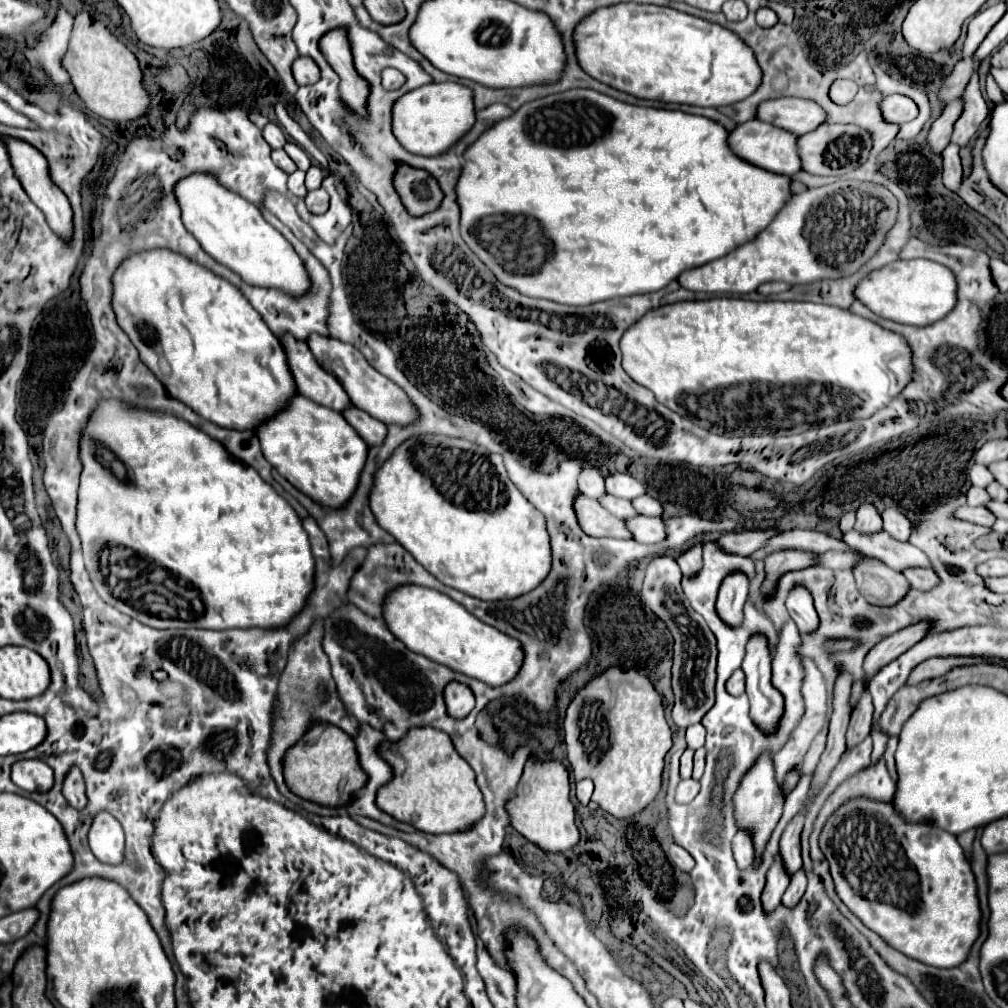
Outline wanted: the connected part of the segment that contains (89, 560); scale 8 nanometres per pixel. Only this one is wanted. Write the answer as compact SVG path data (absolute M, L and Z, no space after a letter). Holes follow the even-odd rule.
M103 400L99 402L97 410L93 412L83 440L81 440L81 460L83 460L83 472L81 472L81 486L79 486L79 504L77 504L77 532L83 542L83 556L85 566L91 574L91 580L95 584L95 590L103 600L109 600L117 610L123 614L151 626L151 628L205 628L205 630L229 630L229 628L281 628L281 624L289 624L301 608L305 608L305 600L309 600L309 592L313 588L313 552L309 552L309 536L305 536L305 528L301 524L301 518L291 508L291 504L281 498L271 484L267 484L253 468L241 464L239 460L233 460L225 448L191 426L185 420L179 420L177 416L163 414L163 412L151 412L151 410L137 410L129 408L127 404L121 404L119 400ZM97 448L105 448L113 454L115 460L119 460L125 470L127 478L119 480L109 464L105 464L97 452Z

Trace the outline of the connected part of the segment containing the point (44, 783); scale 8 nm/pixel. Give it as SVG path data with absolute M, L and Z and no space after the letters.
M21 760L13 764L11 780L25 792L47 792L54 785L54 772L42 760Z

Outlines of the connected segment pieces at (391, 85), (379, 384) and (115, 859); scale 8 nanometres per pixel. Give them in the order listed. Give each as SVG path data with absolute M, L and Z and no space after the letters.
M385 68L381 76L383 76L383 88L385 90L399 90L401 84L405 84L405 76L393 68Z
M309 336L307 346L311 348L319 366L323 370L327 370L329 374L333 374L341 382L341 386L349 394L351 402L357 408L361 408L363 412L367 412L369 416L373 416L375 420L381 420L387 426L389 424L409 426L409 424L415 424L419 420L417 406L413 406L409 396L395 382L391 382L389 378L379 374L373 366L369 366L367 360L363 358L363 354L357 348L353 348L351 344L339 342L335 338L325 338L325 336Z
M107 812L97 814L93 820L89 846L101 862L121 864L121 860L125 860L125 836L121 824Z

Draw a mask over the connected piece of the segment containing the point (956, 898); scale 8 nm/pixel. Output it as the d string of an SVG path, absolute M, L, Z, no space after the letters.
M857 798L841 806L827 820L819 844L831 864L831 876L839 898L887 944L915 960L933 964L935 968L957 968L957 964L969 956L971 946L981 934L983 914L971 862L955 836L929 824L903 822L889 802L881 804Z

